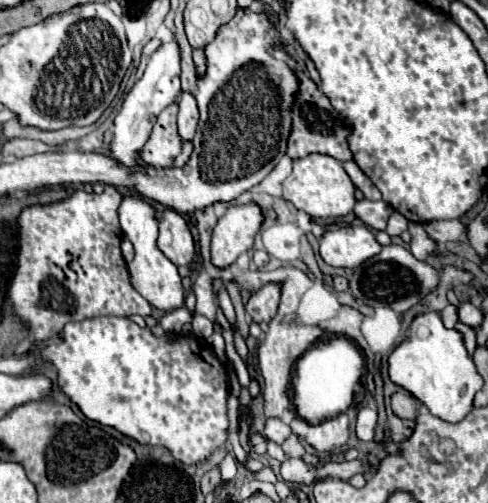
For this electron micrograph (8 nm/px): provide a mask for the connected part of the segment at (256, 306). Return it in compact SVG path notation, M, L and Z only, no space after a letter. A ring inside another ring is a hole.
M265 284L259 292L251 294L249 302L245 304L245 312L251 316L255 324L269 322L277 314L279 306L279 286L277 284Z

